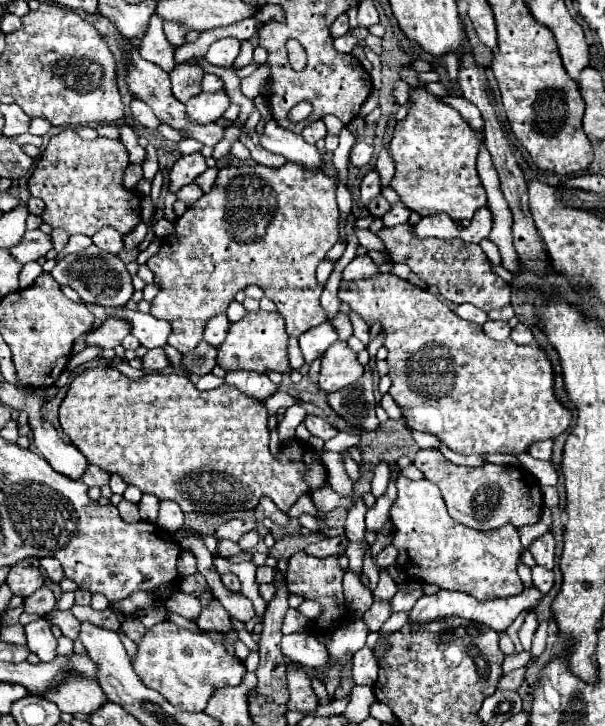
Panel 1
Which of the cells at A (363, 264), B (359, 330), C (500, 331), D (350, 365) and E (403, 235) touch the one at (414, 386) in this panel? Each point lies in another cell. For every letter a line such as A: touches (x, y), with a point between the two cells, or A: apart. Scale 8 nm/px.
A: touches (361, 278)
B: touches (361, 317)
C: touches (492, 338)
D: apart
E: touches (438, 295)

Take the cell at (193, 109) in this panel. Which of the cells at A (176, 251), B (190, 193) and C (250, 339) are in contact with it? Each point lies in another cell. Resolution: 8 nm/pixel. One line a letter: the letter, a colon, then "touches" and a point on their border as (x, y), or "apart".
A: apart
B: apart
C: apart

